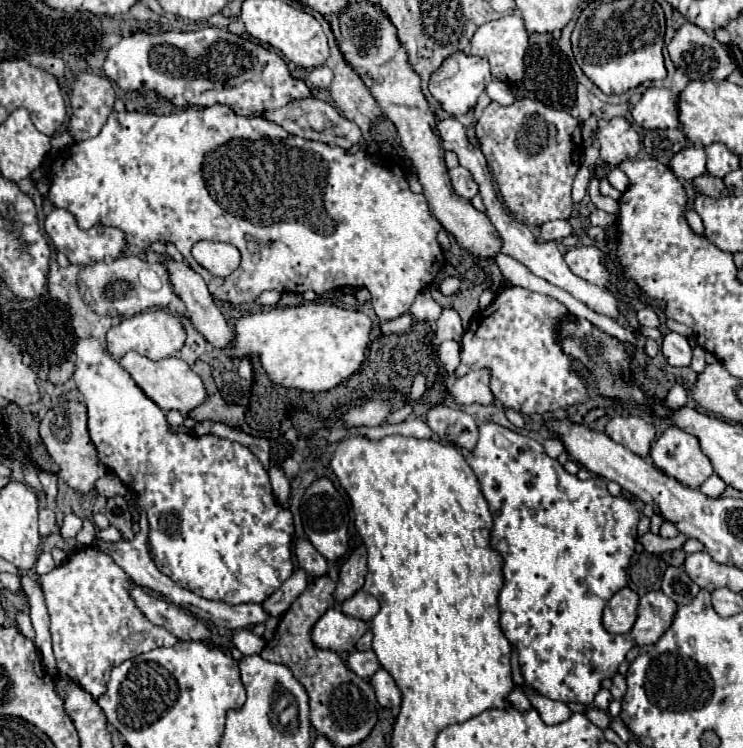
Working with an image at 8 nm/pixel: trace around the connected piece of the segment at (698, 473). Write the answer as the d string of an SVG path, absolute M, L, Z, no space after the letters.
M675 425L667 427L663 431L663 435L655 441L655 447L651 447L651 459L655 463L655 467L659 467L663 473L667 473L669 477L675 477L677 481L681 481L687 487L699 487L707 477L713 475L713 467L709 457L701 451L699 439Z

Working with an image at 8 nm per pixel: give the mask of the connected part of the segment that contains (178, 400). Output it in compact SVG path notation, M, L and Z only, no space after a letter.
M129 351L121 357L119 365L133 377L133 381L145 393L145 397L149 397L163 411L177 409L181 413L187 413L205 401L205 387L203 387L201 377L195 375L191 371L191 367L179 357L167 357L161 361L151 361L147 357L139 355L137 351Z

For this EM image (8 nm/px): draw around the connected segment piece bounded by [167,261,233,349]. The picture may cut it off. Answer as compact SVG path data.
M167 263L167 271L171 275L171 285L175 293L181 297L181 301L187 307L187 315L195 329L215 347L223 349L231 343L233 331L229 329L221 307L209 293L205 281L189 269L187 263Z

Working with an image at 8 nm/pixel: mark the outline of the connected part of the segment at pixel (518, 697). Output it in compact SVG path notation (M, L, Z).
M513 689L513 691L511 691L511 695L507 697L507 701L509 701L515 709L519 709L519 711L527 711L527 709L531 707L529 699L523 695L523 691L521 691L521 689Z

